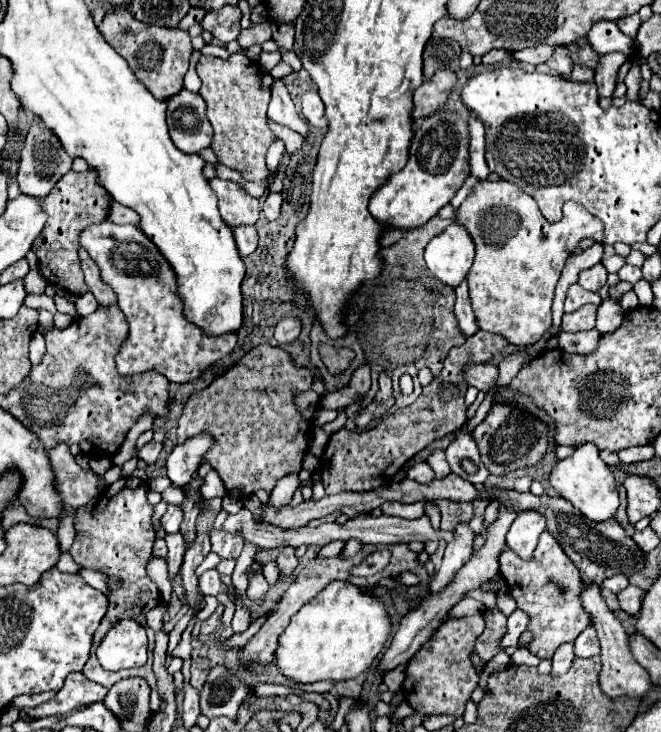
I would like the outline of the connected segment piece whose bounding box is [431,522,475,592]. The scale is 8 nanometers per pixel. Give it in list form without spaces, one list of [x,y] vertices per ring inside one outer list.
[[[461,522],[453,528],[455,538],[447,544],[445,548],[445,556],[443,556],[443,564],[437,570],[437,574],[433,576],[433,584],[431,584],[431,592],[439,592],[443,586],[447,586],[453,576],[457,574],[457,570],[469,560],[471,550],[473,550],[473,540],[475,540],[475,532],[471,530],[471,526],[467,522]]]

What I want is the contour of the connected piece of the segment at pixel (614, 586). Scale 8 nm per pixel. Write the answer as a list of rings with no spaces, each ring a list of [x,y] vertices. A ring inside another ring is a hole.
[[[613,576],[613,578],[607,578],[607,580],[603,582],[603,586],[609,588],[611,592],[619,594],[621,590],[625,590],[625,588],[629,586],[629,580],[627,580],[627,576]]]

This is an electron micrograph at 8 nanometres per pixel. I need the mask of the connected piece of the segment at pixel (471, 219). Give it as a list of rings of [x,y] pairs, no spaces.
[[[479,180],[471,188],[471,194],[465,198],[465,202],[457,208],[455,222],[467,228],[467,234],[471,236],[477,250],[473,268],[469,270],[467,276],[477,326],[479,330],[503,336],[507,342],[515,346],[531,346],[539,342],[541,336],[551,328],[551,300],[555,284],[561,276],[565,260],[577,248],[577,242],[581,238],[591,238],[597,244],[603,244],[603,222],[586,211],[583,206],[567,201],[564,203],[562,219],[555,223],[547,222],[539,212],[535,200],[527,196],[521,188],[515,188],[515,184],[505,180],[499,182]]]

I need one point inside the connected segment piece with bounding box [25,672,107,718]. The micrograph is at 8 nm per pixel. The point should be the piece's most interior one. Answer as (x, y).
(77, 691)

